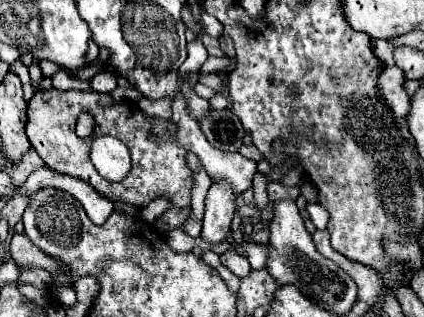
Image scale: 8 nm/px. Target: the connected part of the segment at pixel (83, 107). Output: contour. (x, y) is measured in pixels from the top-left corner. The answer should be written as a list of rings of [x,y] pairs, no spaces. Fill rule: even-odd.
[[[39,89],[27,105],[27,125],[25,133],[43,157],[47,167],[57,173],[65,173],[87,181],[101,195],[111,201],[125,201],[135,207],[145,207],[149,201],[167,195],[173,207],[187,207],[191,195],[193,173],[185,165],[187,151],[175,143],[175,125],[171,121],[153,119],[139,111],[133,103],[117,103],[105,93],[95,91],[59,91],[59,89]],[[79,113],[91,113],[95,117],[95,135],[111,135],[123,141],[131,151],[131,171],[119,183],[105,181],[89,159],[91,139],[81,139],[75,135],[75,121]]]

